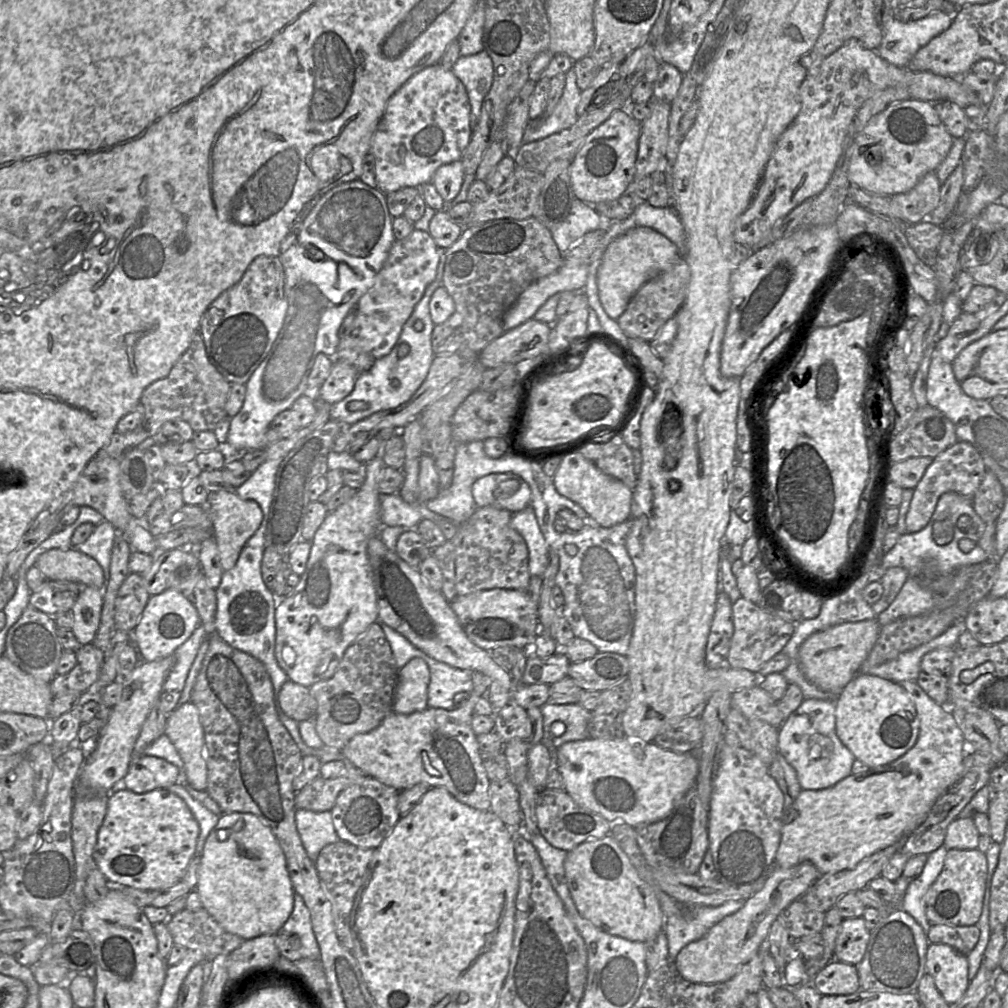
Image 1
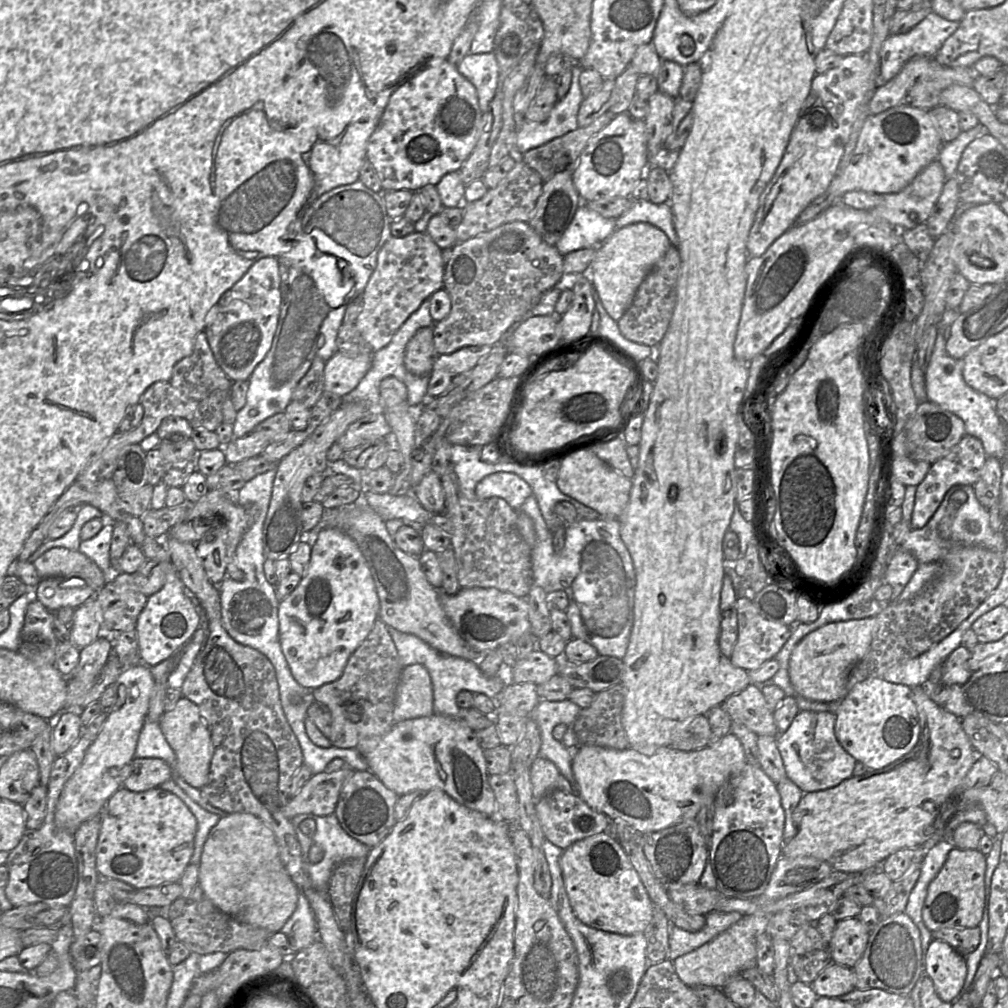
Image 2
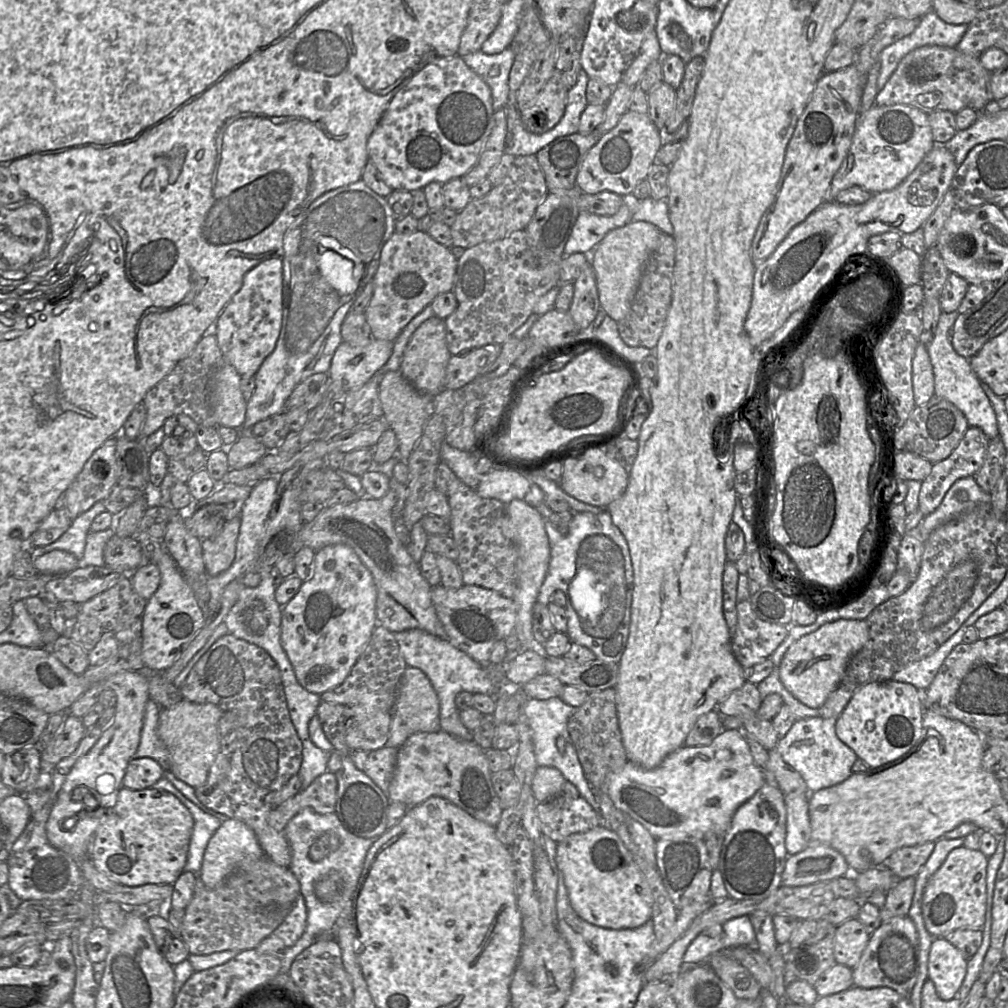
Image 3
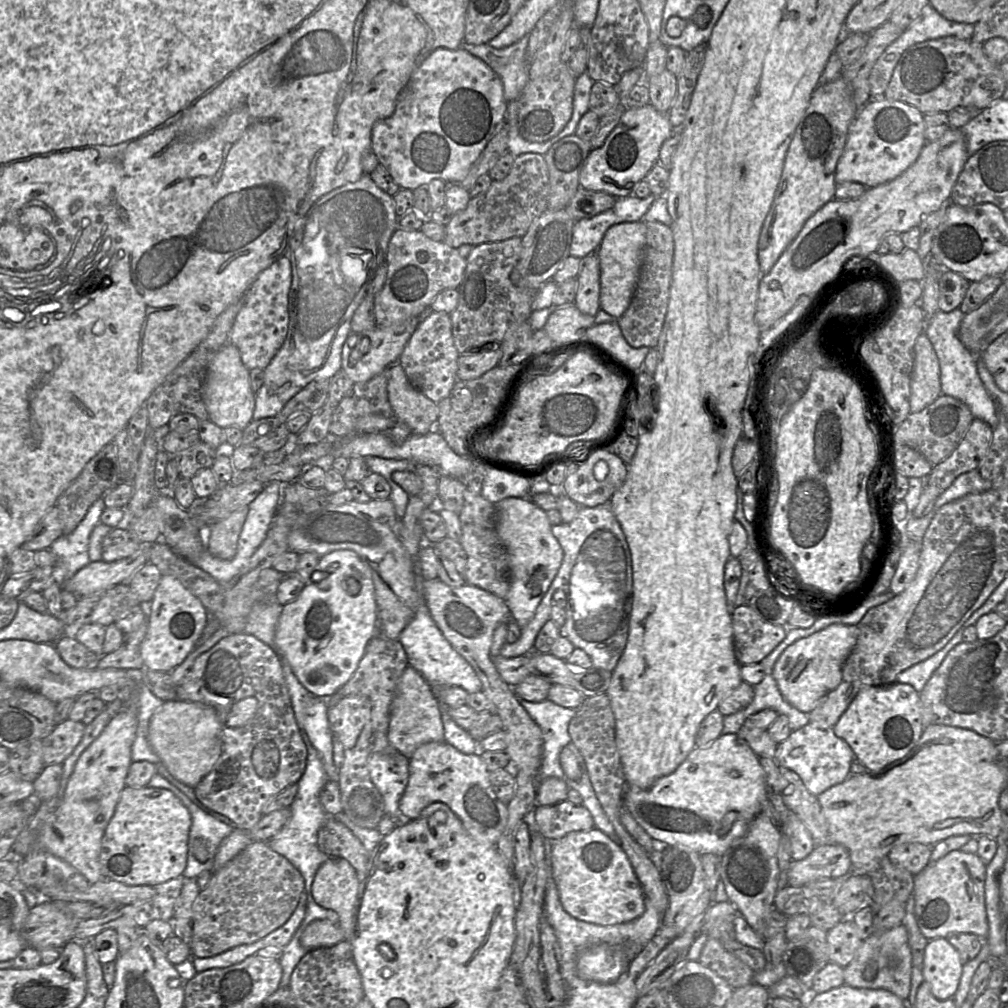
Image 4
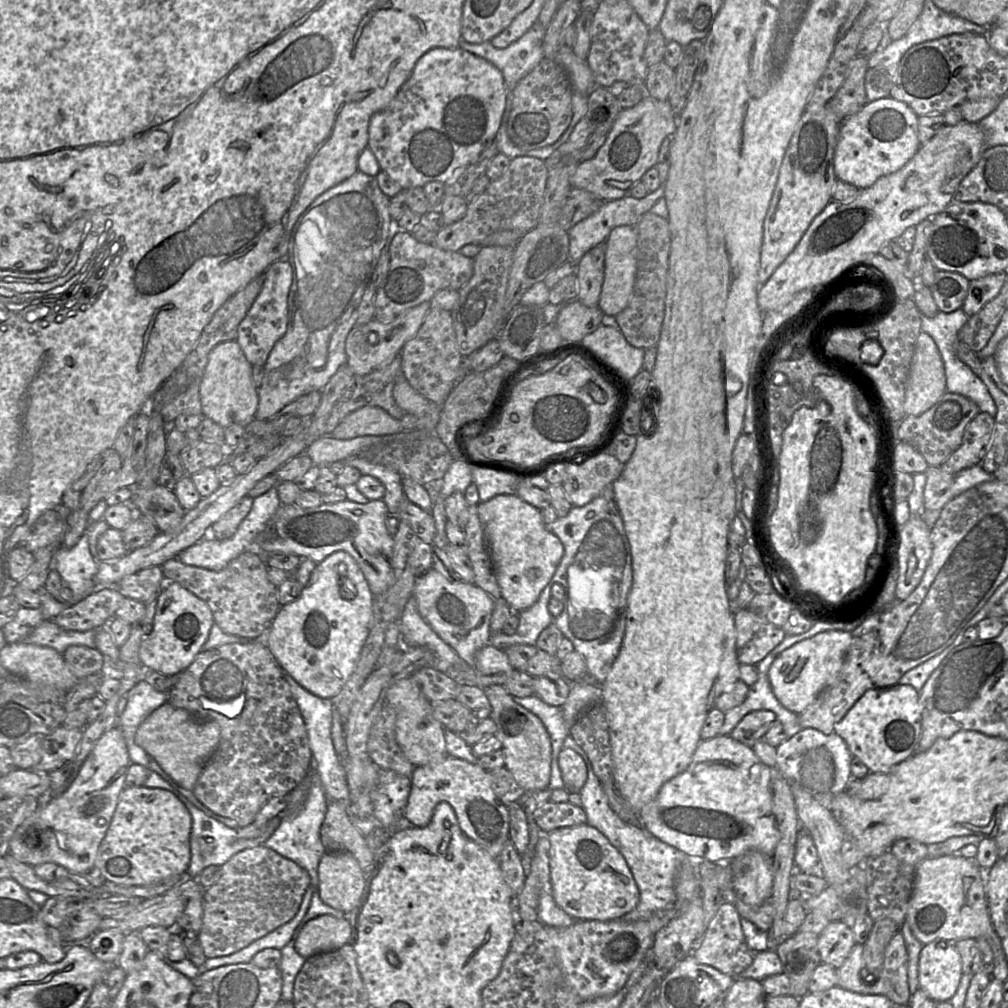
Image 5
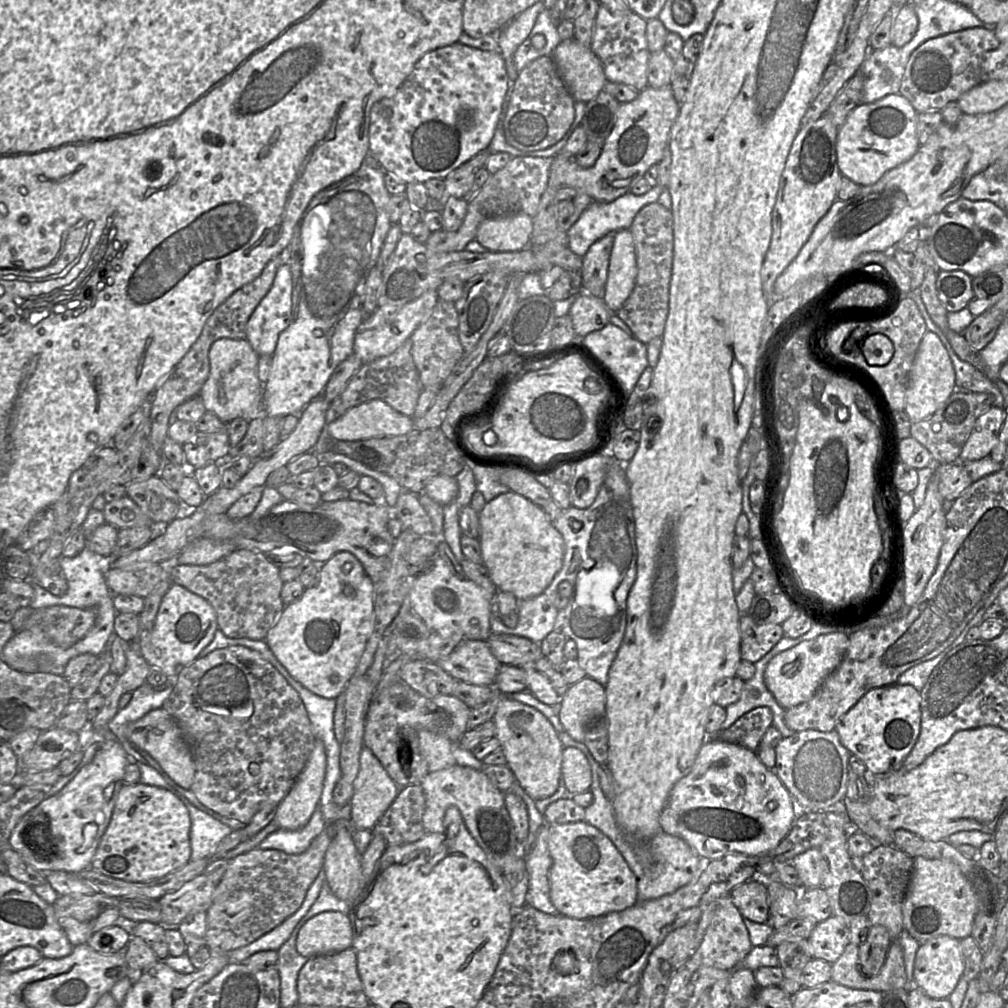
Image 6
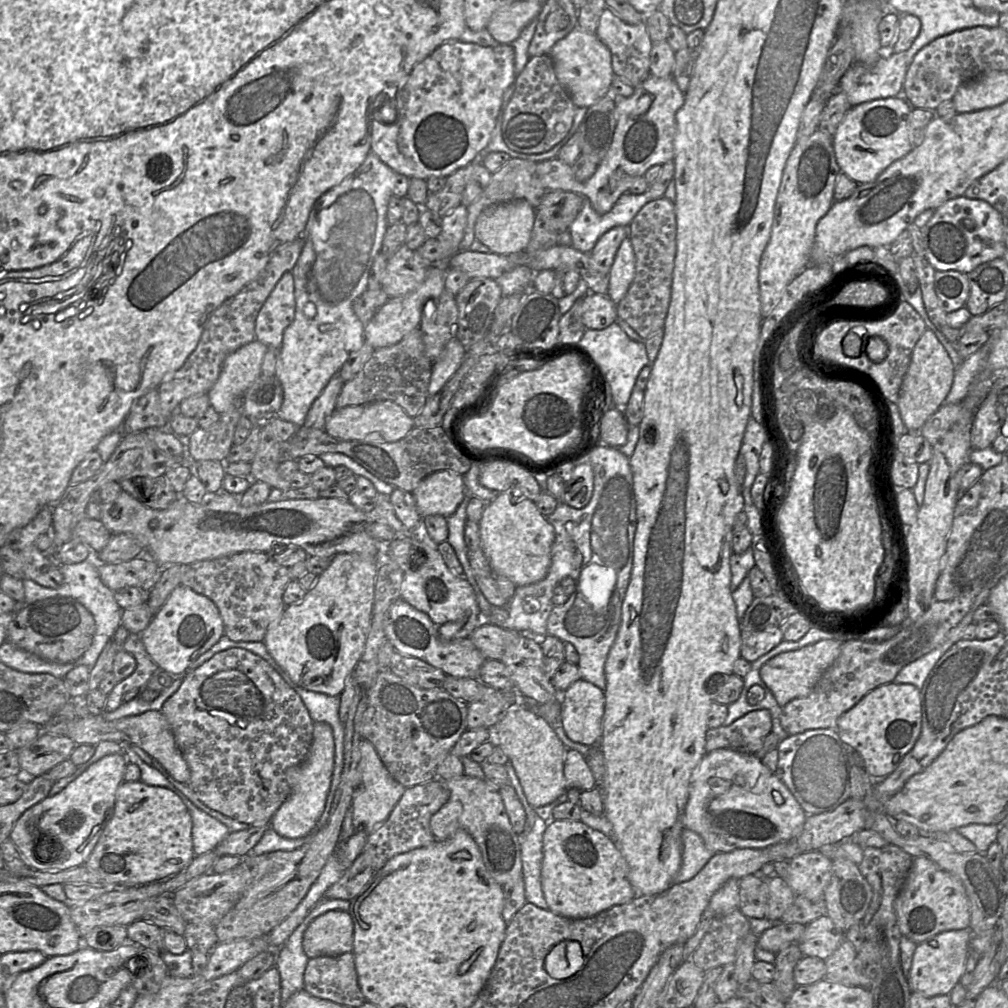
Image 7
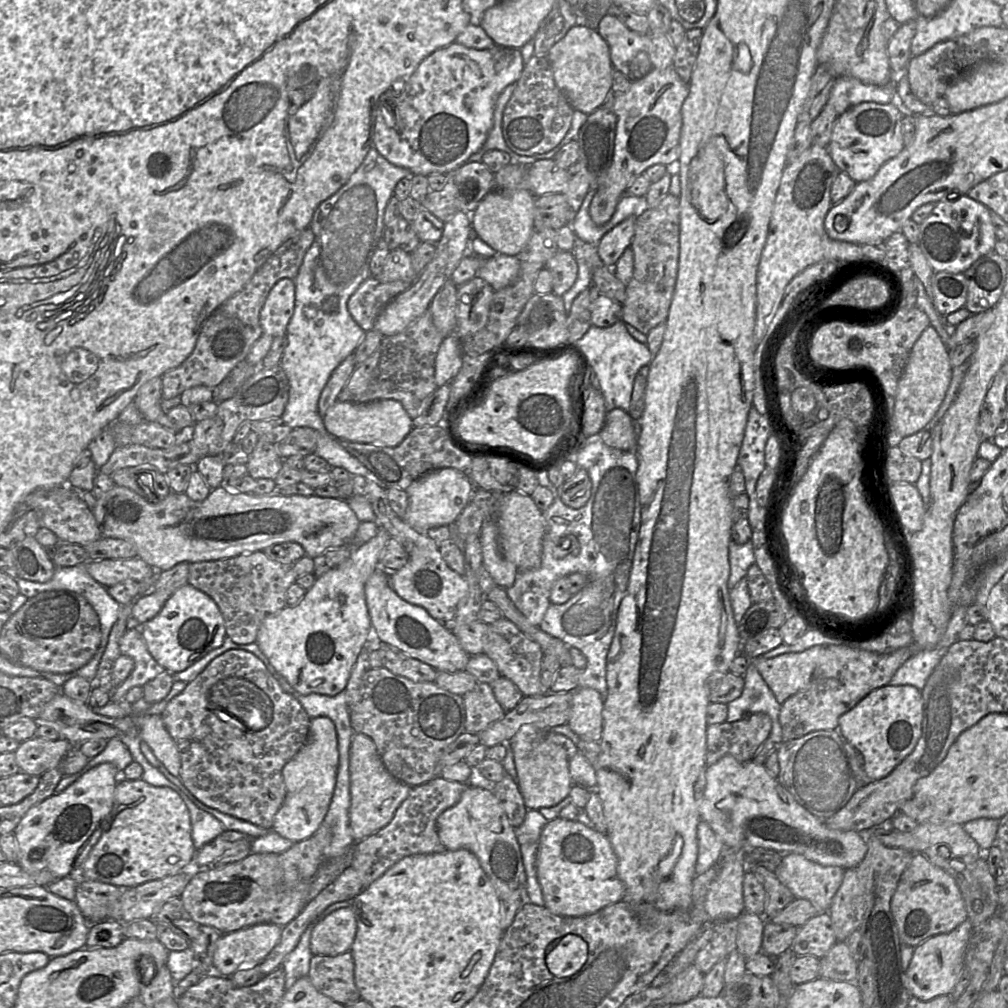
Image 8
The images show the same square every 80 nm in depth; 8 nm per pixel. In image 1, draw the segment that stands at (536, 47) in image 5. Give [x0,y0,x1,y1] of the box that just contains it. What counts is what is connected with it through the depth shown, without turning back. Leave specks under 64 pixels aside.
[451,50,493,131]

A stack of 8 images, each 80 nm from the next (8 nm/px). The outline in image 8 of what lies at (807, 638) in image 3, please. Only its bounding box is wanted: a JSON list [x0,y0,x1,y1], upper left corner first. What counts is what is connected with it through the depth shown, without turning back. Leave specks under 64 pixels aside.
[750,645,823,706]

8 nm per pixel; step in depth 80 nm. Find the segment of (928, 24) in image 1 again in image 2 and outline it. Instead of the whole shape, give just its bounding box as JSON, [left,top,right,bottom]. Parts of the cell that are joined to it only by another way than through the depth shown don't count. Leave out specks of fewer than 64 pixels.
[878,11,959,85]

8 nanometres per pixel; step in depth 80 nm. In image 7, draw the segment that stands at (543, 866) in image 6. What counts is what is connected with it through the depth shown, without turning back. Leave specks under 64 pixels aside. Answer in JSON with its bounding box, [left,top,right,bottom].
[519,816,548,910]

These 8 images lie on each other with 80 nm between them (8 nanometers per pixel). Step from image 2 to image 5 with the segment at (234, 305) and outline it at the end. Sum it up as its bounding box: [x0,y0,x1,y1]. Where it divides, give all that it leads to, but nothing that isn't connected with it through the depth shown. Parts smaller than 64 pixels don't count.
[236,256,292,366]

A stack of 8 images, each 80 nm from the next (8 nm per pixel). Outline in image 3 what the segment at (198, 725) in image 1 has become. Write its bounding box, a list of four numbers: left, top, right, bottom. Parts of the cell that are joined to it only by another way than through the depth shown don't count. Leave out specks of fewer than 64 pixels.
[158,698,220,788]

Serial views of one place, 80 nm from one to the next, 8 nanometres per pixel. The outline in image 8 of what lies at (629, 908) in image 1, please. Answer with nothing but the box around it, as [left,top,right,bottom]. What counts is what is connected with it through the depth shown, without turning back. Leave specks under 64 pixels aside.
[537,817,625,917]

